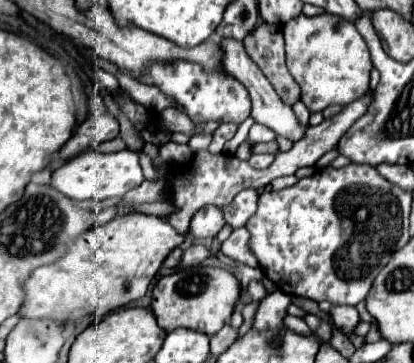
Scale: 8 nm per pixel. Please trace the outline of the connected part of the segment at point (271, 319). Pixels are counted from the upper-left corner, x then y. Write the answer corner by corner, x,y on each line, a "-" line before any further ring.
280,290
268,294
260,306
258,306
258,312
256,312
256,318
254,318
254,326
252,328
258,328
258,330
266,330
266,328
282,328
282,318
286,316
286,308
290,304
290,296
288,294
282,294

